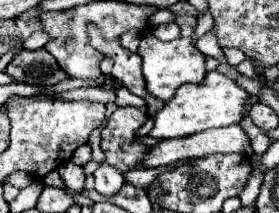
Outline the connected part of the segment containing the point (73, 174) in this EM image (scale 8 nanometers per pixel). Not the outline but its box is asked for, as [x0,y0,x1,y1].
[58,161,84,191]

